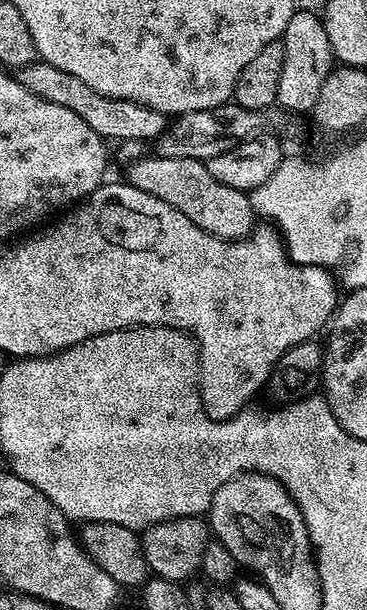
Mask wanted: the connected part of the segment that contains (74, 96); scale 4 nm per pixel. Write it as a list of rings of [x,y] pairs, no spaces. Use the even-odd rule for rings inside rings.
[[[45,62],[27,64],[25,68],[17,69],[16,78],[32,94],[36,94],[36,98],[44,98],[44,102],[56,102],[56,106],[64,106],[68,110],[73,110],[107,142],[113,142],[113,140],[154,140],[165,128],[167,131],[167,113],[157,112],[136,102],[96,94],[96,90],[92,90],[92,86],[80,82],[80,78],[76,78],[76,74],[68,74],[68,70],[56,70],[56,66],[51,64]]]

